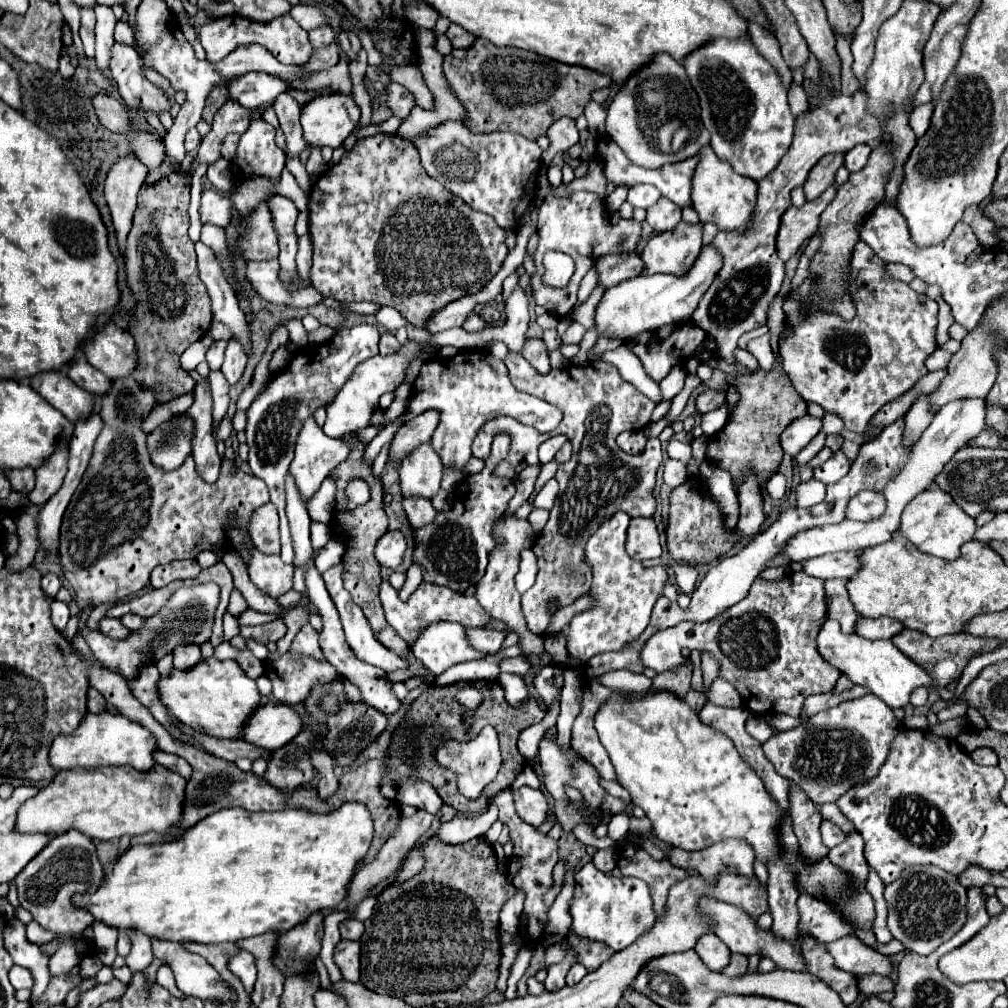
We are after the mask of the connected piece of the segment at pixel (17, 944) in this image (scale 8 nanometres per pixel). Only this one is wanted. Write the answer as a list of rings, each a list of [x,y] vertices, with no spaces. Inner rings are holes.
[[[17,918],[9,920],[9,928],[5,930],[5,948],[9,948],[9,954],[13,956],[15,964],[21,964],[33,972],[34,986],[31,990],[31,1004],[45,992],[50,981],[50,973],[47,970],[49,958],[43,956],[41,946],[33,944],[25,936],[25,924]]]

